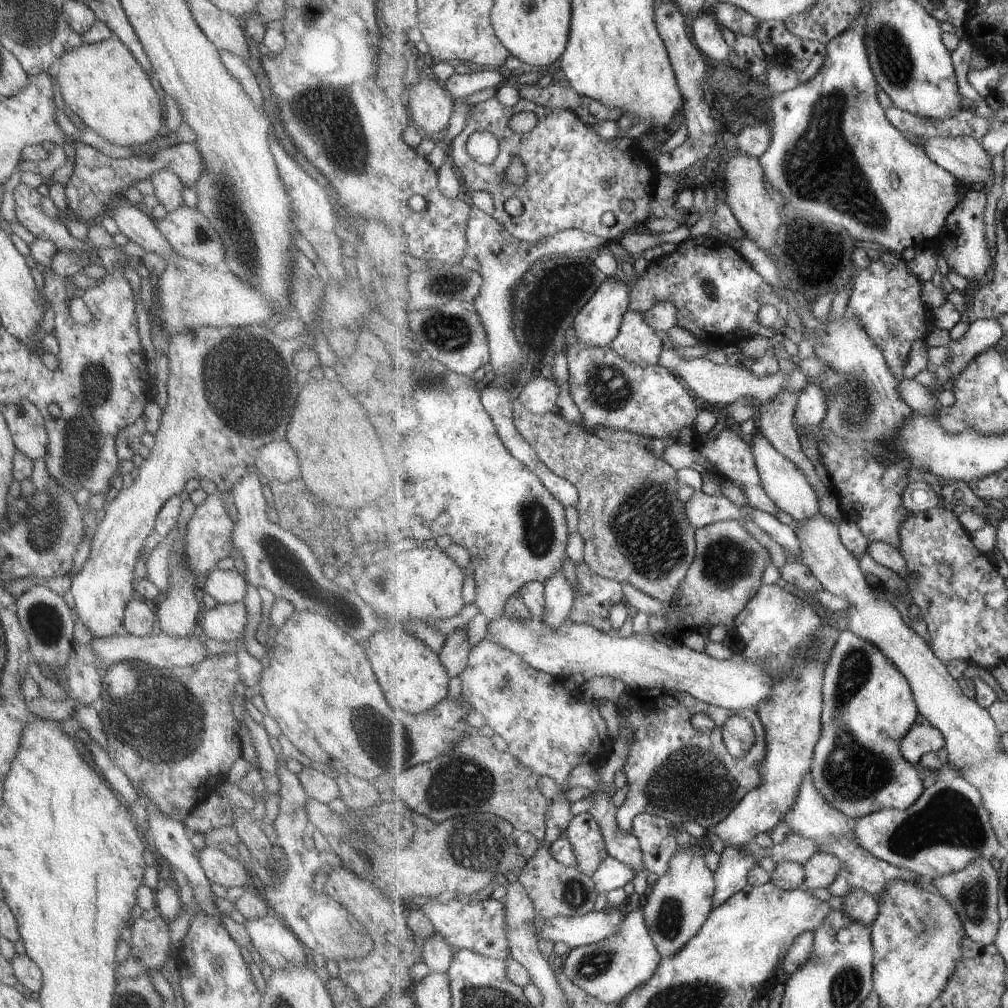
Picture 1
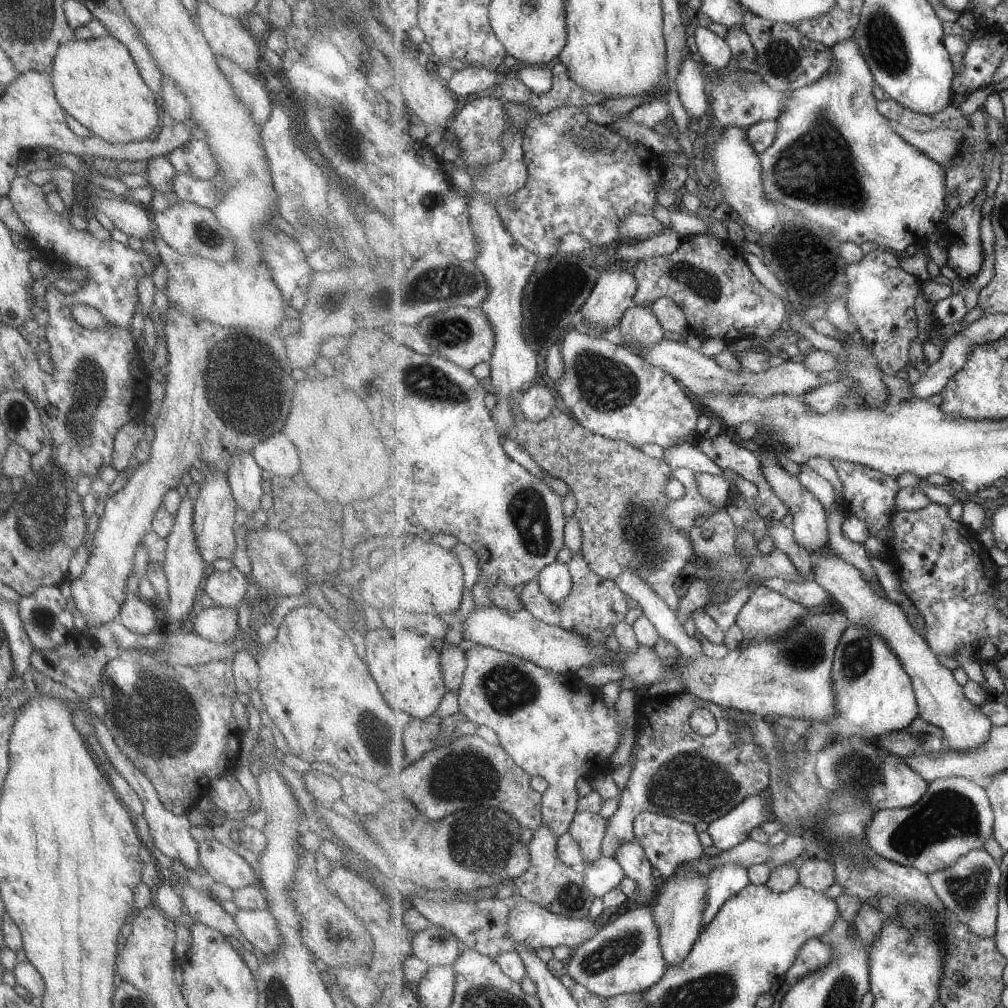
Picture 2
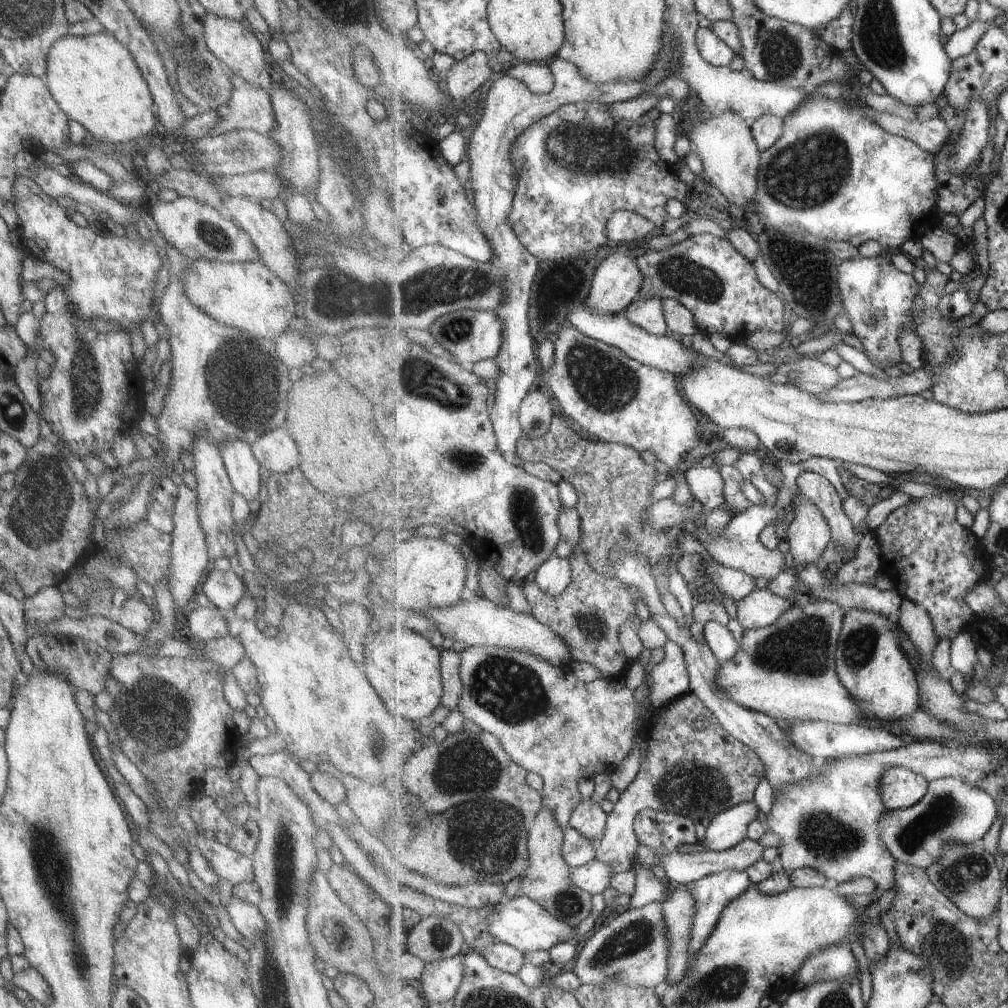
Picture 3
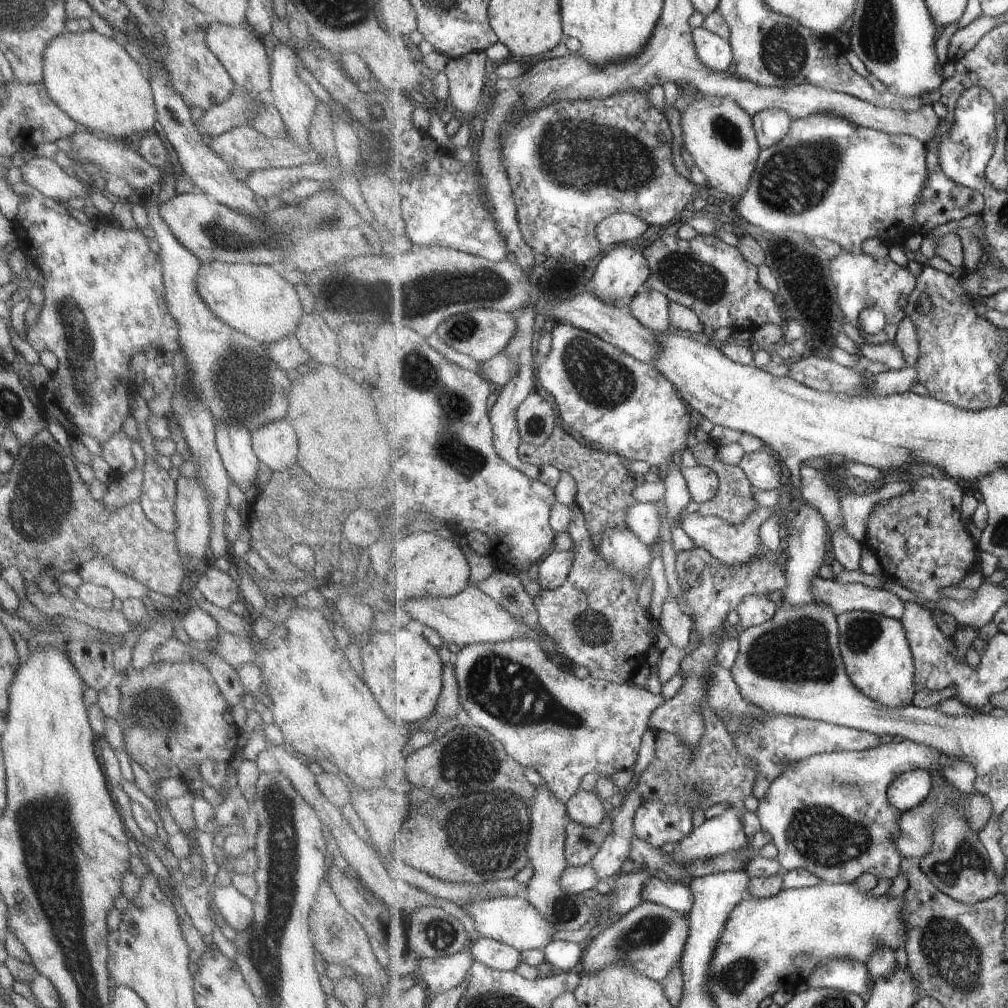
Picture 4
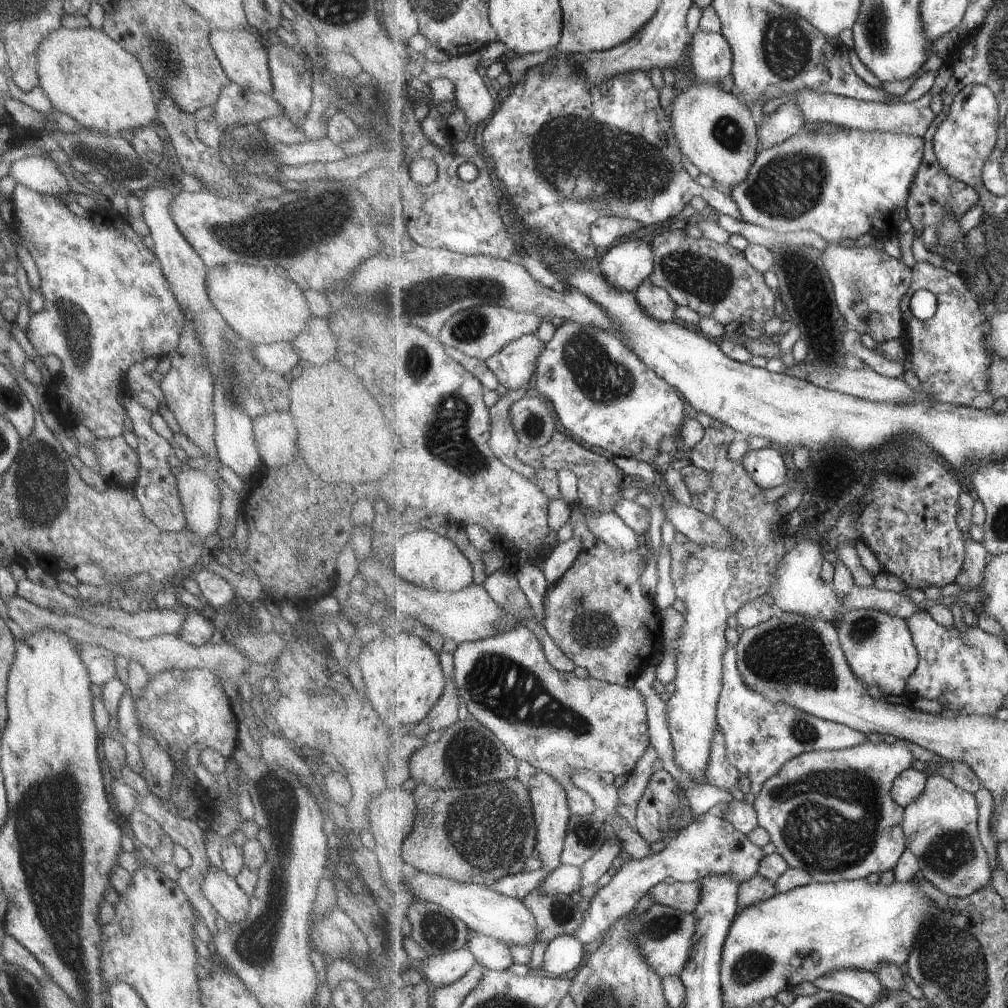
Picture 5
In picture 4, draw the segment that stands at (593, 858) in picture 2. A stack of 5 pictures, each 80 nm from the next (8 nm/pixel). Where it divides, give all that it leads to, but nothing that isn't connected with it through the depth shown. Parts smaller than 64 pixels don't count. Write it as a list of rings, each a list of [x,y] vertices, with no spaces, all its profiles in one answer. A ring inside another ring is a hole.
[[[578,790],[576,796],[568,802],[568,820],[580,825],[599,829],[603,820],[607,818],[603,800],[594,791]]]

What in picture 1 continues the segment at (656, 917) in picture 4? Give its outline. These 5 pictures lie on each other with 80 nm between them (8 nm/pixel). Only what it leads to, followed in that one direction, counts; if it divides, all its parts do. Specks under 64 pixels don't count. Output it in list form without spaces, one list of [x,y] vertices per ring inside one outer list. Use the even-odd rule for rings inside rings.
[[[643,910],[631,911],[621,930],[601,943],[571,949],[563,958],[563,972],[575,985],[604,1003],[617,1003],[627,998],[639,985],[654,977],[663,955],[657,948]]]

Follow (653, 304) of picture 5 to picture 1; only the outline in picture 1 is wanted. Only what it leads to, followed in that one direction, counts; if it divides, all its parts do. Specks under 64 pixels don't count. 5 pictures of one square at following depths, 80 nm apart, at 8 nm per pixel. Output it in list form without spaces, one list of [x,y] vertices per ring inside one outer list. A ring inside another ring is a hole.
[[[629,309],[623,317],[619,336],[612,342],[610,348],[614,349],[621,358],[628,359],[630,363],[635,363],[640,367],[659,365],[663,352],[663,338],[657,334],[643,314]]]

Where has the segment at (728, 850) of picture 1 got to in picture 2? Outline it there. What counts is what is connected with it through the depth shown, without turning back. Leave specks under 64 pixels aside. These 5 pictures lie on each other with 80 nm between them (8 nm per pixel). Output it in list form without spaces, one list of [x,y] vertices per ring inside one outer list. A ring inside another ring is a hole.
[[[729,861],[713,867],[709,872],[706,891],[707,908],[704,912],[704,928],[717,916],[721,907],[752,882],[748,868]]]

